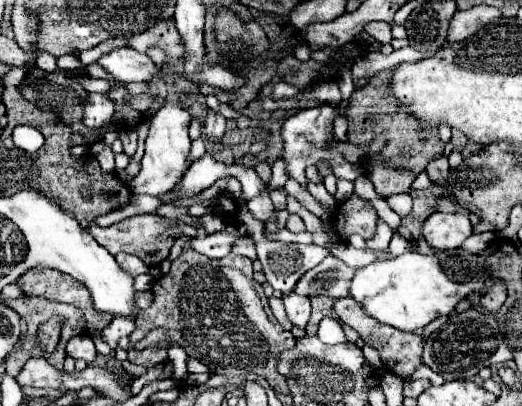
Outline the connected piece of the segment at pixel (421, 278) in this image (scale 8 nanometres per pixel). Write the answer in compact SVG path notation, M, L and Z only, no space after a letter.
M445 250L423 256L419 252L401 254L395 258L375 260L363 268L355 268L349 296L355 298L367 316L389 324L397 330L417 330L427 326L441 314L451 314L455 304L469 292L481 290L487 270L479 264L477 254L461 250Z

